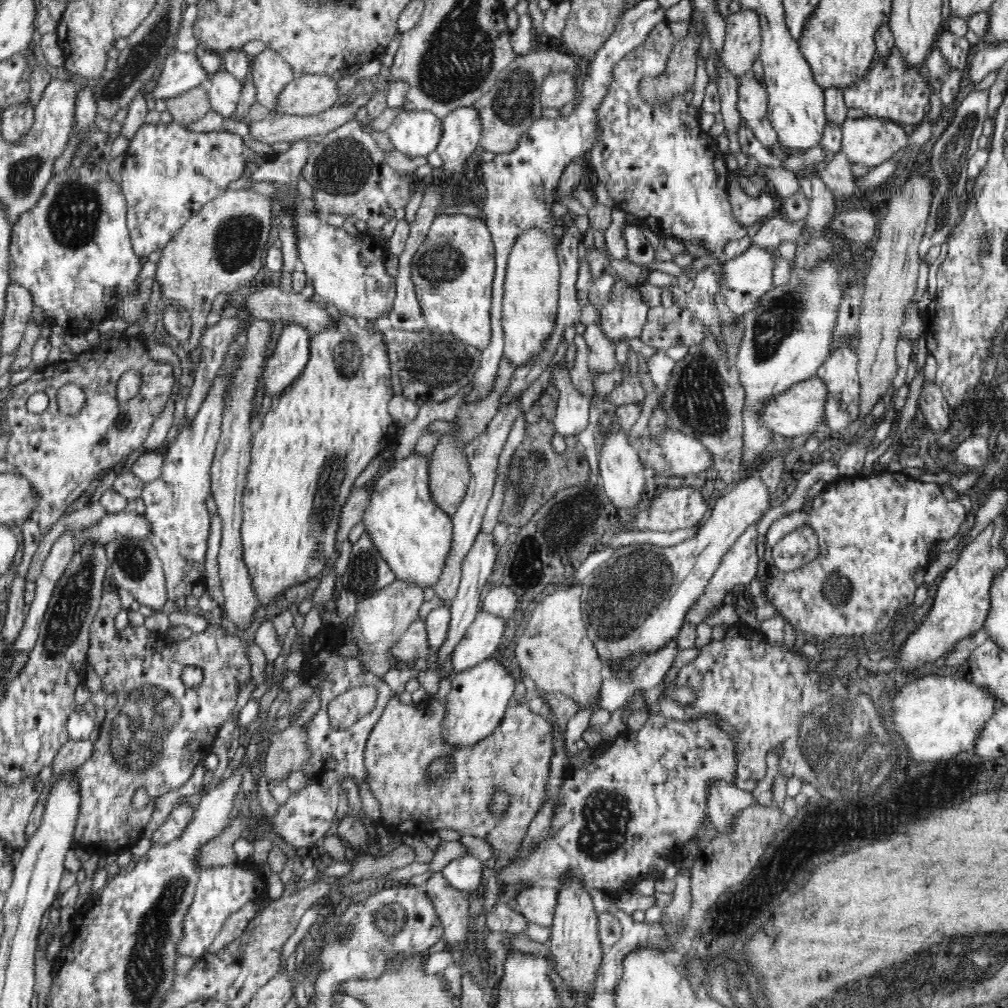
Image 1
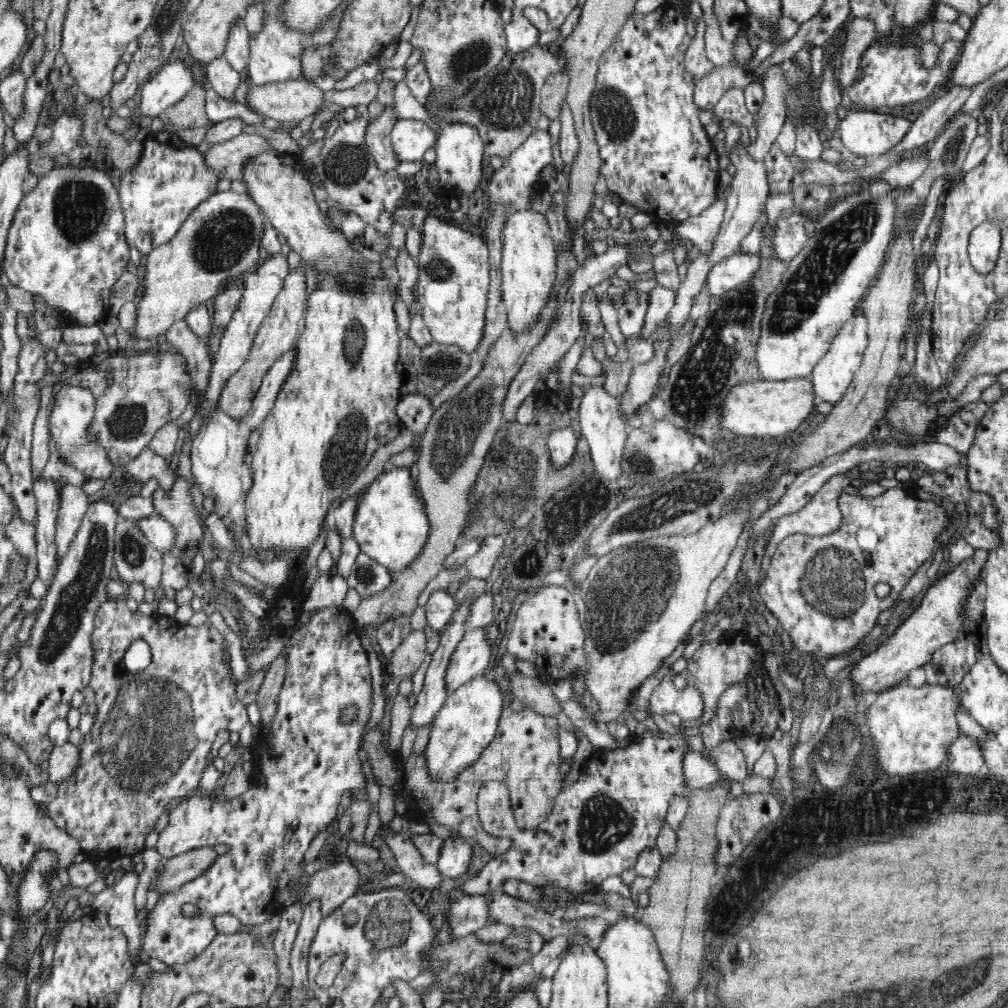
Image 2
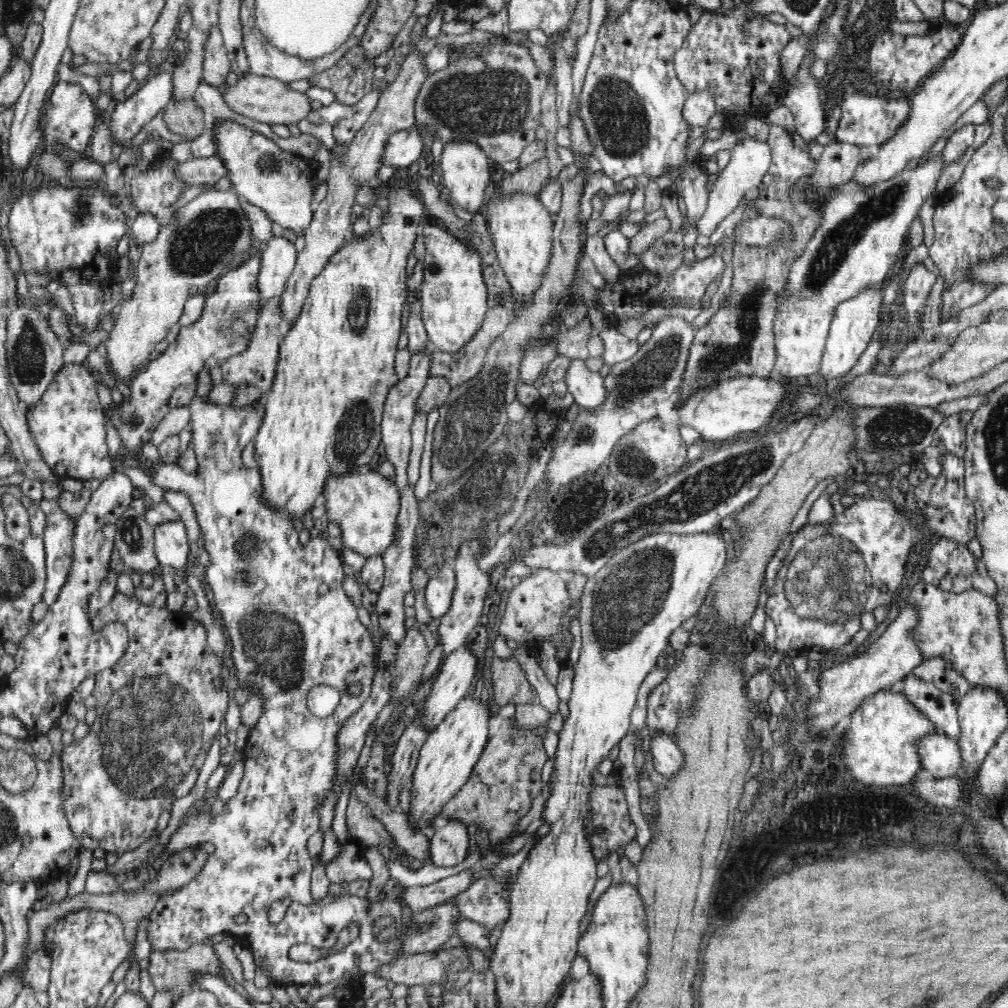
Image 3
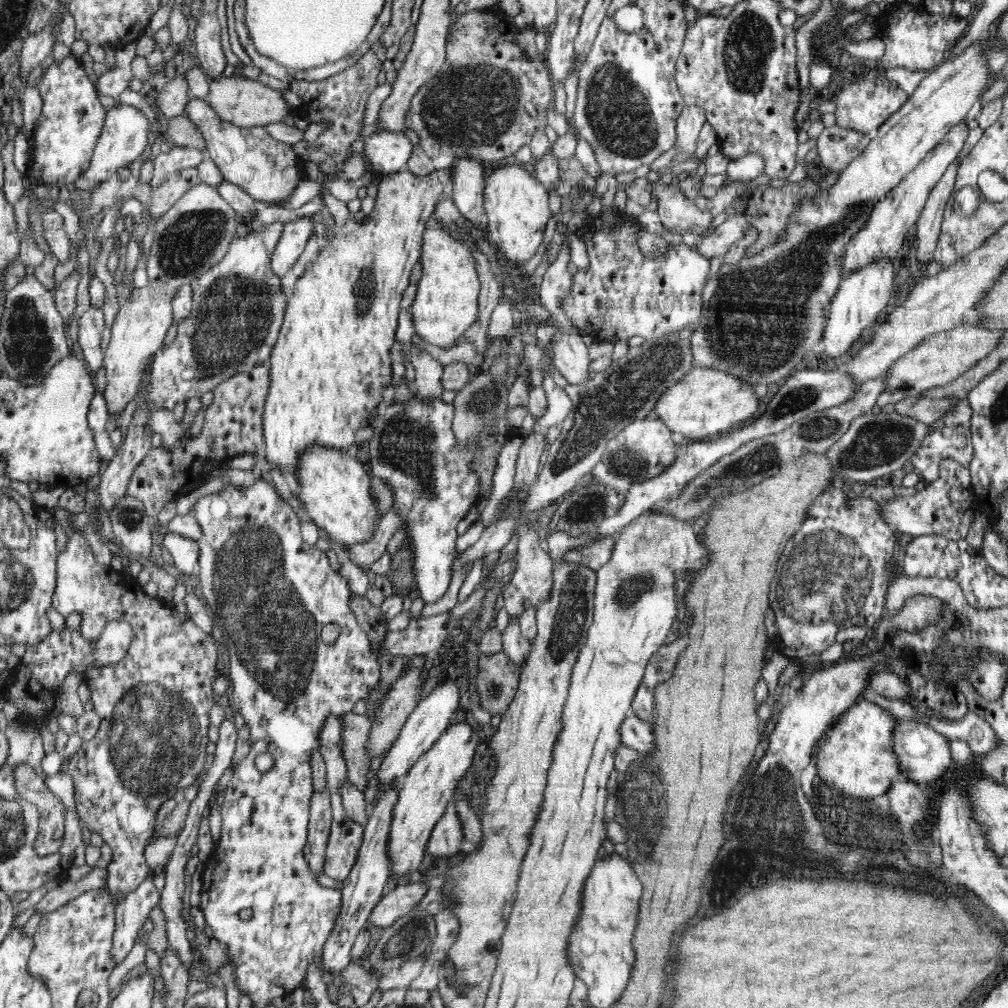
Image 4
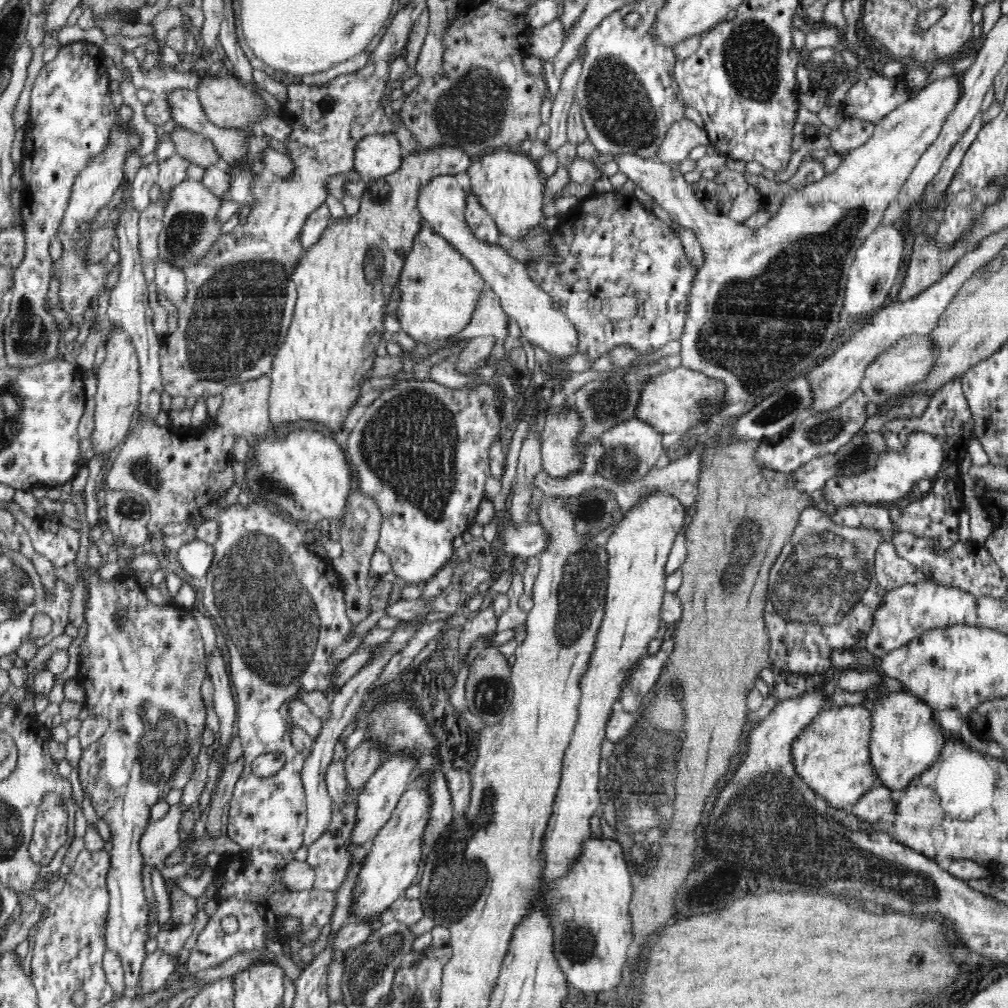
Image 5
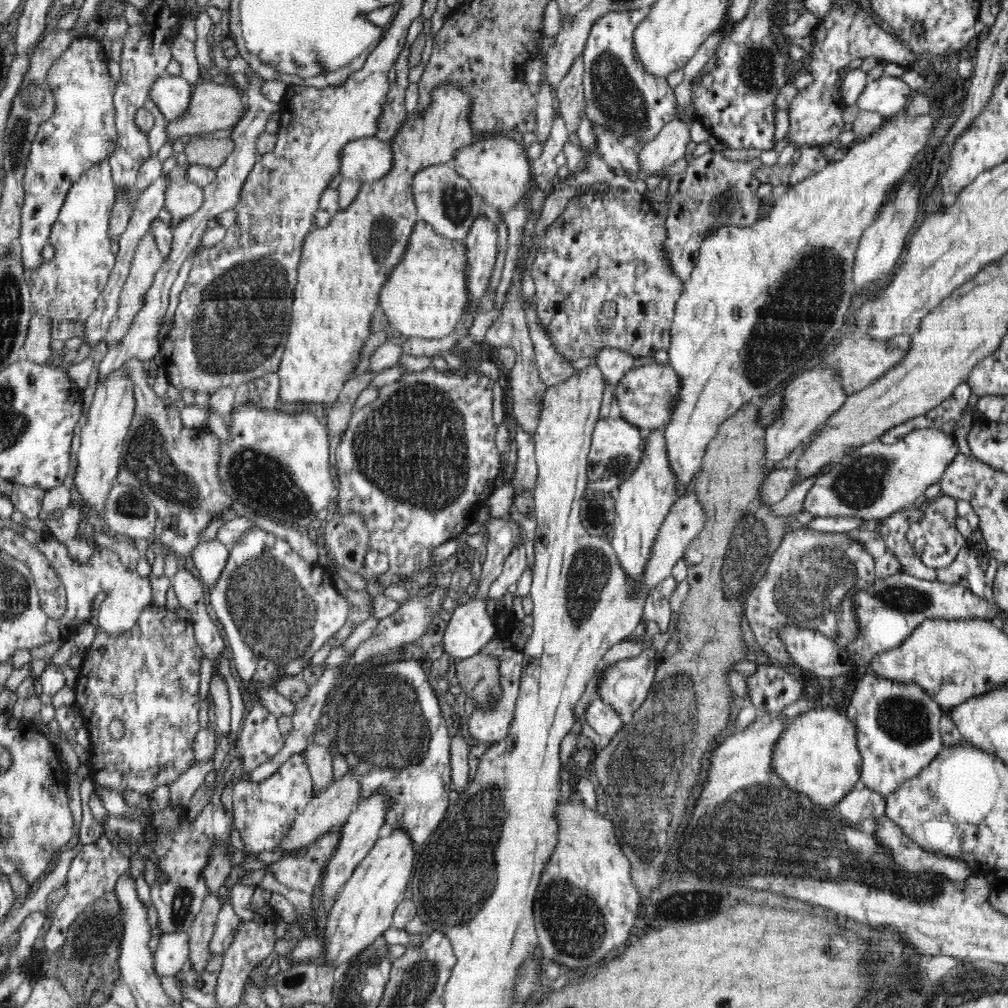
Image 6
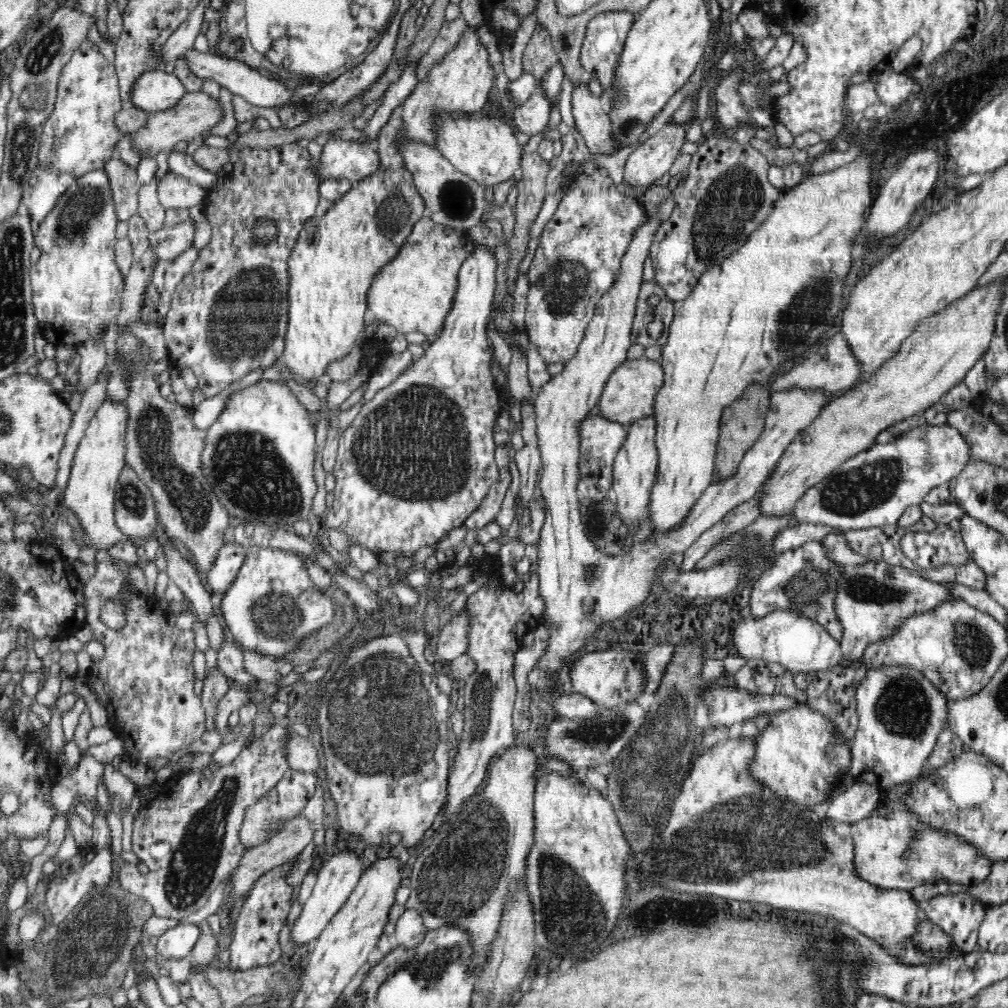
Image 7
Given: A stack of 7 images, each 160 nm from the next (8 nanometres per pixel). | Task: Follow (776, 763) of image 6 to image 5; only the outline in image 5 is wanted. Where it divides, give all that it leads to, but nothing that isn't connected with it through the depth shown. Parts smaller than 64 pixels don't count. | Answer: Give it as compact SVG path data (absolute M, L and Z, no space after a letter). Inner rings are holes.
M861 705L830 706L818 712L791 746L791 762L802 782L830 804L848 810L866 794L878 775L870 766L870 709Z

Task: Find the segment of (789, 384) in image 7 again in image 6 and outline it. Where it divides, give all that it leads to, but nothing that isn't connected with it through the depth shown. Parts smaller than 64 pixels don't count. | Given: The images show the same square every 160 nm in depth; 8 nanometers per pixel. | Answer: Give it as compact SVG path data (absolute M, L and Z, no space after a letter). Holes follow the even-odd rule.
M852 330L840 340L840 344L834 348L830 356L822 358L822 364L832 366L840 372L842 391L848 396L851 393L860 392L862 388L878 380L884 372L894 368L894 364L898 364L906 356L908 348L910 348L910 335L896 335L889 342L876 342L870 338L870 335L862 332L856 334L856 331Z

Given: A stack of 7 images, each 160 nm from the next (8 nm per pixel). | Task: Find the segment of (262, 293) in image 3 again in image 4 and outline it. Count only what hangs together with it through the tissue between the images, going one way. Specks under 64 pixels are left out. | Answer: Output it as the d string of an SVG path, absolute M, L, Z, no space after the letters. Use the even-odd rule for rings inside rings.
M309 216L283 226L274 254L270 258L273 273L280 279L297 263L312 232L314 232L314 221L309 219Z

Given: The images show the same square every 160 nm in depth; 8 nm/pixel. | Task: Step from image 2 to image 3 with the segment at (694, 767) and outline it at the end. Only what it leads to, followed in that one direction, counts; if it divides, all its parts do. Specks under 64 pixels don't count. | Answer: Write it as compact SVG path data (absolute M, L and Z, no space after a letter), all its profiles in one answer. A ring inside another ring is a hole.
M654 734L652 737L650 749L653 758L653 766L664 776L674 776L678 768L682 768L682 749L674 744L666 734Z

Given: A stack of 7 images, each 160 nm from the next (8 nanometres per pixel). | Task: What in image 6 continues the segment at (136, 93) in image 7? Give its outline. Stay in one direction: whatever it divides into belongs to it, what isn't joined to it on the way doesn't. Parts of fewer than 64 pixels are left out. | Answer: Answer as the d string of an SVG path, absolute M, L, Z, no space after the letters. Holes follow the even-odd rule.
M164 74L154 80L148 96L168 122L178 121L187 114L191 88L189 82L180 75Z

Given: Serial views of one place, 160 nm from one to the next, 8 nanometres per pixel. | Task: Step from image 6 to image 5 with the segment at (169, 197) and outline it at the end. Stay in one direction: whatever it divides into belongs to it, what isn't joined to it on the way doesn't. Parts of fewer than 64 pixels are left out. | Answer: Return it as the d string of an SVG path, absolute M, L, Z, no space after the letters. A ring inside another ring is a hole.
M180 181L170 191L163 214L163 229L158 239L158 260L184 271L186 265L202 261L216 240L221 238L222 223L218 221L221 200L201 182Z

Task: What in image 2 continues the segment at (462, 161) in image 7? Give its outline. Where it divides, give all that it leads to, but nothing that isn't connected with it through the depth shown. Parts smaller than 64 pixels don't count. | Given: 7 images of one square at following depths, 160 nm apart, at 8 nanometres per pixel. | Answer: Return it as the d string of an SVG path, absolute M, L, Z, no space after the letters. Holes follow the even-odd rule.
M519 209L509 213L505 220L502 232L502 255L501 255L501 293L506 307L507 328L512 332L530 330L532 324L540 320L540 312L544 304L550 300L552 284L556 280L557 252L553 237L549 233L549 224L545 215L530 209Z

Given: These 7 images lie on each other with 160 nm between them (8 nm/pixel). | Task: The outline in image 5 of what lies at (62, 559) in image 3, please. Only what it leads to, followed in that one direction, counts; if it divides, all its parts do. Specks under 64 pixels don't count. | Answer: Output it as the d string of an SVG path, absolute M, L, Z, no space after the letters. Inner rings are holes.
M72 561L56 570L58 578L66 582L66 585L74 586L80 580L88 584L84 611L87 637L81 646L76 678L86 691L84 705L89 714L109 719L109 730L96 744L83 751L78 765L78 780L88 794L98 818L103 818L110 828L113 847L109 852L111 859L105 882L109 892L106 945L122 962L125 986L137 990L142 976L142 964L148 954L148 932L152 921L142 883L145 862L139 849L140 836L150 823L150 806L164 801L170 790L182 790L192 778L206 728L206 706L200 695L200 686L206 676L207 662L200 629L192 610L179 608L171 602L153 604L137 579L125 578L126 590L122 590L124 578L120 578L116 584L116 580L112 582L110 579L102 579L98 569L92 571L89 565L83 568L81 575L77 568ZM116 614L125 614L125 621L121 625L116 623Z

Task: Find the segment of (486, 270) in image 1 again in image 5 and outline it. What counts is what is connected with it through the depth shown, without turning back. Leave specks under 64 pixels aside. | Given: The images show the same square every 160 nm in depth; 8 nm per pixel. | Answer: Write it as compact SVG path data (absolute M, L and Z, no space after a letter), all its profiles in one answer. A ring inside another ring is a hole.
M422 227L414 236L412 250L400 272L398 284L395 285L401 290L401 301L396 309L401 330L418 344L441 342L462 332L470 324L472 312L476 310L478 304L478 296L486 286L485 280L474 265L451 242L426 227Z

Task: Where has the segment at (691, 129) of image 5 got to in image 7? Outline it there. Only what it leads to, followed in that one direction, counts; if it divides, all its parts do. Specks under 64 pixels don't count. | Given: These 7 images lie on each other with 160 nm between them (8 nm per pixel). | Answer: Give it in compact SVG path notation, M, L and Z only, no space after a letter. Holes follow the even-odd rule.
M669 124L650 136L625 163L623 182L633 188L645 190L658 178L662 178L680 154L680 148L687 141L687 126Z

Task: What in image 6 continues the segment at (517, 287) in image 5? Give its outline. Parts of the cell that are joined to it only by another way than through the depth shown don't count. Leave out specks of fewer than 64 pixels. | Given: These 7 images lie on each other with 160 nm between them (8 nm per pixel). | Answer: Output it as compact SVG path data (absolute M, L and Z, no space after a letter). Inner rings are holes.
M432 164L413 176L413 200L417 218L433 226L440 235L464 242L473 220L483 214L483 202L468 180L460 176L451 164Z

